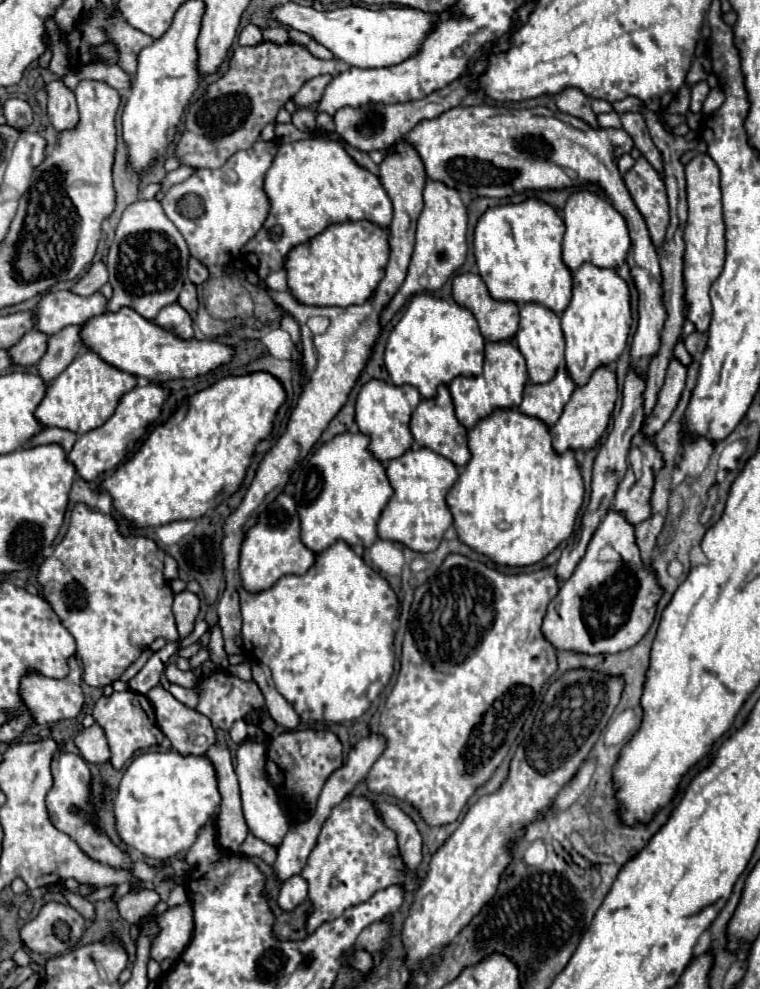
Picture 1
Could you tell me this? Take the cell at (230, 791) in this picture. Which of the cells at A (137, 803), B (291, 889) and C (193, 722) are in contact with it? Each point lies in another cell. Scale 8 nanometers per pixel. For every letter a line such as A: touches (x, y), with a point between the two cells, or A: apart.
A: touches (216, 783)
B: apart
C: touches (209, 748)

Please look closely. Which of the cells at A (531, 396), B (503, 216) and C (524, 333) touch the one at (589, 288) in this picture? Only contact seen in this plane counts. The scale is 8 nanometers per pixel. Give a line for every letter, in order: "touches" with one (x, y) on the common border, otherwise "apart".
A: touches (570, 375)
B: touches (571, 293)
C: touches (564, 340)

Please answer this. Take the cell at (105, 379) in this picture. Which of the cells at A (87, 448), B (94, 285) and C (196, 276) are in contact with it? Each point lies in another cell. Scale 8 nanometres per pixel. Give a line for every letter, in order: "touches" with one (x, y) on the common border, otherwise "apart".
A: touches (114, 411)
B: apart
C: apart

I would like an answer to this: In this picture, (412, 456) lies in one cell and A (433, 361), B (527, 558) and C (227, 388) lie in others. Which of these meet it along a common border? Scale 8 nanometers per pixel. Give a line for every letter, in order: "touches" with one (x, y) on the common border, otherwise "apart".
A: apart
B: touches (446, 501)
C: apart

